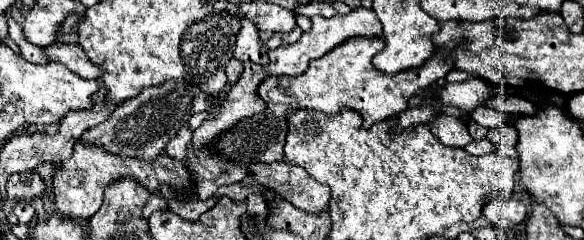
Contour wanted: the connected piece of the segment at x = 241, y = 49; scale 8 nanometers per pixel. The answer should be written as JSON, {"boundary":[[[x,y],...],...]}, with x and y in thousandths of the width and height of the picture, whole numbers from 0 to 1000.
{"boundary":[[[421,75],[411,83],[411,133],[404,150],[404,208],[401,233],[414,258],[455,267],[459,258],[459,200],[442,150],[442,117],[425,92]]]}

